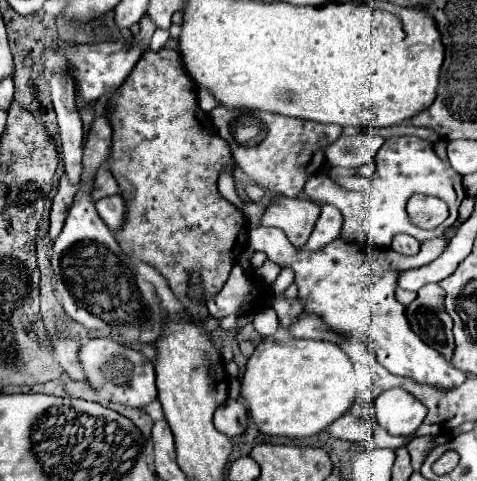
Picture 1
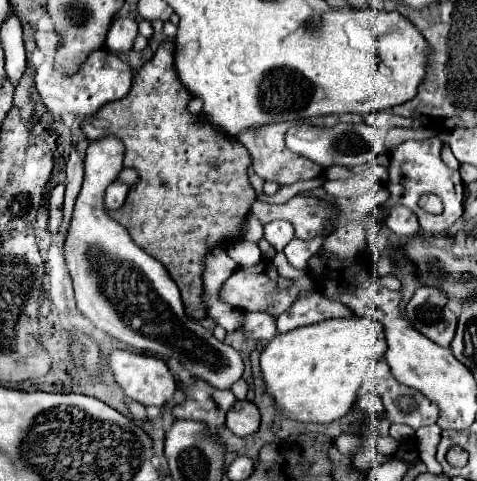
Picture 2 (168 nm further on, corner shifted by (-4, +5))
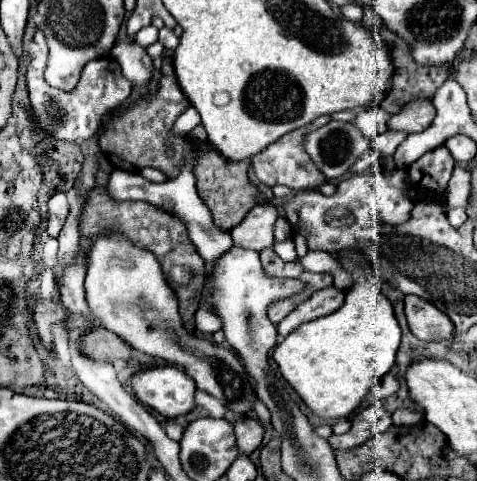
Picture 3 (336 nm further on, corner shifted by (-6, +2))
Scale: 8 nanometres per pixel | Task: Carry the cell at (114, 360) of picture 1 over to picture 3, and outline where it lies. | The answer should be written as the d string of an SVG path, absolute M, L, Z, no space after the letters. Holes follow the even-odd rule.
M176 366L140 368L130 378L136 398L164 418L188 414L194 408L194 382Z

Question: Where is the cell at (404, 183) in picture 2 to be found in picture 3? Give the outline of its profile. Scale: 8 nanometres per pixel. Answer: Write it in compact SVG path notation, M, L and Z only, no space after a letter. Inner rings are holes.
M446 146L434 148L426 152L420 160L410 164L408 168L410 186L424 194L420 202L434 204L444 200L452 168L454 168L454 158Z

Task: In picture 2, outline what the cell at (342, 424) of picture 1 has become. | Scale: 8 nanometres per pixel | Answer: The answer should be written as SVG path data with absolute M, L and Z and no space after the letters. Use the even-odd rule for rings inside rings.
M364 393L358 403L356 403L364 413L372 413L372 415L380 415L382 413L382 399L376 393Z

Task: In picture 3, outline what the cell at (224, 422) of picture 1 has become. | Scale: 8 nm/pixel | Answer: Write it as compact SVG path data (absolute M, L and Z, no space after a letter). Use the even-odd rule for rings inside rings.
M242 416L234 422L234 432L236 432L236 444L242 454L254 452L264 436L264 426L256 416Z

